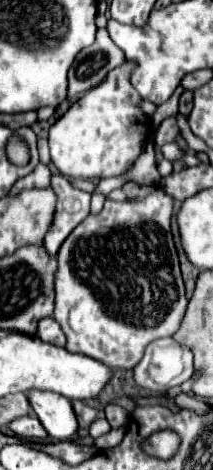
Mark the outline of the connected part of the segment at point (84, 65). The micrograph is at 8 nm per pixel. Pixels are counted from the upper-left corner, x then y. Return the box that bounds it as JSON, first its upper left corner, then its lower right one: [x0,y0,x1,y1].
[69,30,123,96]

